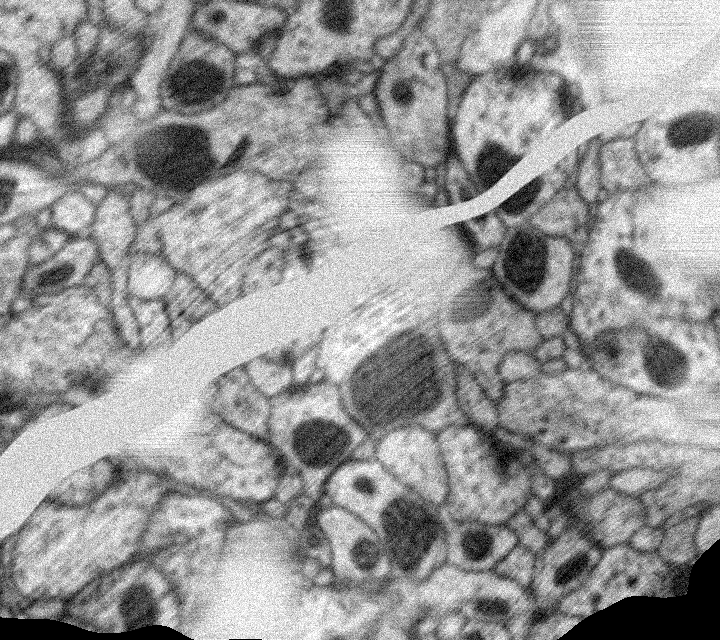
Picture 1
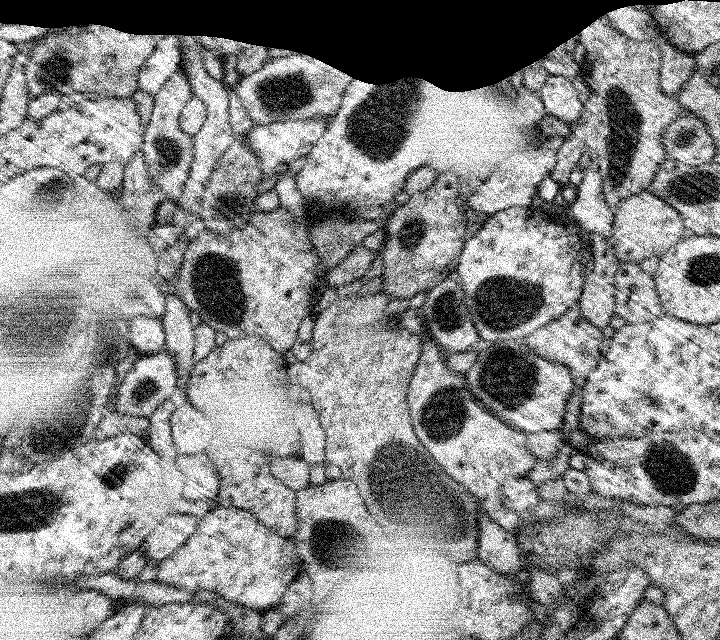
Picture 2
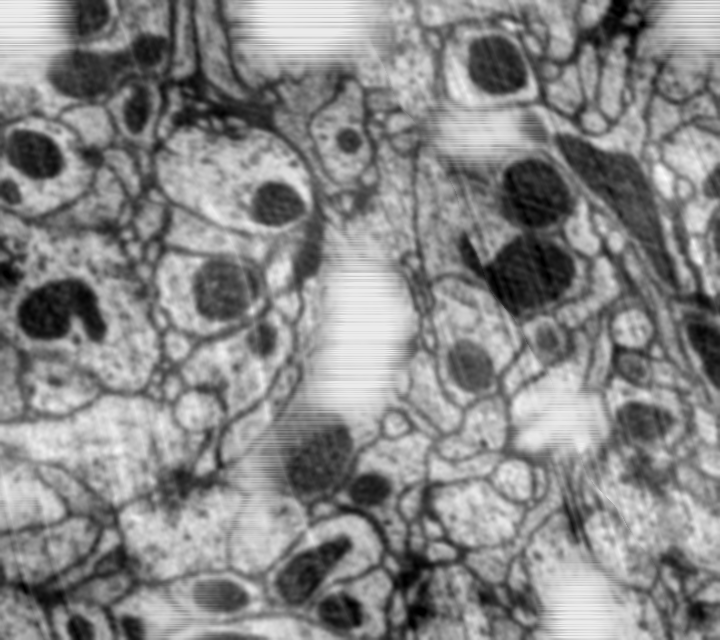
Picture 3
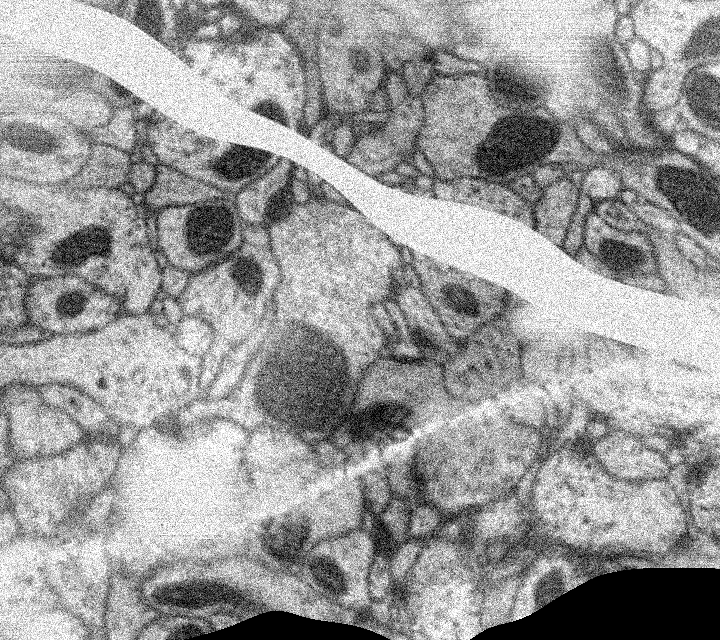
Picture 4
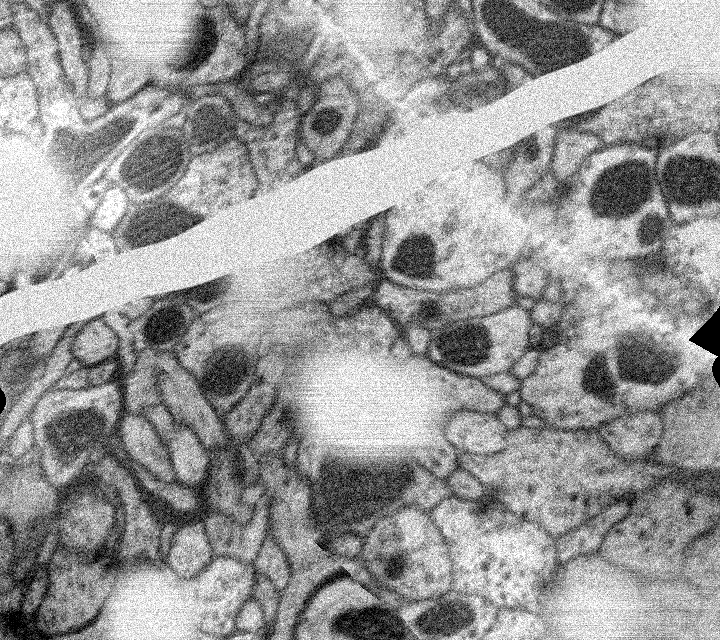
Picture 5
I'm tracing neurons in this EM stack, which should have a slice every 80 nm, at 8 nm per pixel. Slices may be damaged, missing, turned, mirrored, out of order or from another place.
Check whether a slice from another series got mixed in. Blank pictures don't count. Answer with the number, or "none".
none

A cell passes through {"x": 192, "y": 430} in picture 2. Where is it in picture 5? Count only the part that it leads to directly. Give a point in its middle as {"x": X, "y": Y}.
{"x": 189, "y": 463}

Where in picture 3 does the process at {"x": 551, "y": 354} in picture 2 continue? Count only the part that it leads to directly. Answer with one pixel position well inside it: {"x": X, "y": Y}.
{"x": 185, "y": 232}

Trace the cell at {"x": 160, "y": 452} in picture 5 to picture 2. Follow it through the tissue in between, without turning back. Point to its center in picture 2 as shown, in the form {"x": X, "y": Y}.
{"x": 201, "y": 480}

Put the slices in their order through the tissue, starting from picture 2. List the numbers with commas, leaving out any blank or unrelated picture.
2, 1, 4, 3, 5

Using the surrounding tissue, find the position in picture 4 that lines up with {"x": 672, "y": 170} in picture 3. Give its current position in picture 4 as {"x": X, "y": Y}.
{"x": 649, "y": 41}

